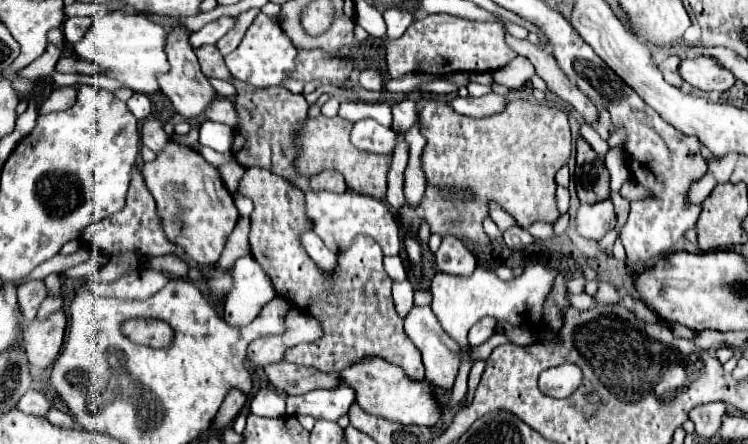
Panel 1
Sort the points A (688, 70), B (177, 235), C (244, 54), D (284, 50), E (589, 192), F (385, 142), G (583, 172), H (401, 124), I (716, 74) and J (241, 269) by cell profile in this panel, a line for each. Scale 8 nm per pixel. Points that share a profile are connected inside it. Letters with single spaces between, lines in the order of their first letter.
A I
B
C D
E G
F
H
J

